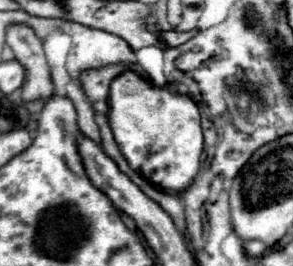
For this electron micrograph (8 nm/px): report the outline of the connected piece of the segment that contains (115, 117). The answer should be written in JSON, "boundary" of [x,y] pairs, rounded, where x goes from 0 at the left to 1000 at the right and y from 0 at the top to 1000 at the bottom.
{"boundary":[[[430,263],[382,301],[369,398],[375,481],[451,639],[587,729],[614,729],[655,692],[683,639],[696,511],[683,414],[642,353],[614,353],[580,323],[526,323],[464,271]]]}

